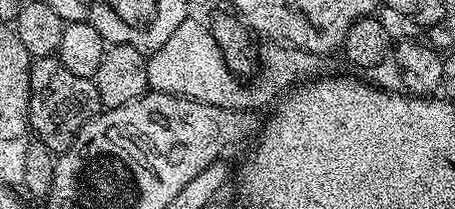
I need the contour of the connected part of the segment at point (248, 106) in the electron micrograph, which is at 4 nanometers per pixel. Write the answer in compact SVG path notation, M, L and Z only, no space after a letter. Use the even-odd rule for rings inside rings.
M195 16L184 19L178 28L174 28L170 40L162 48L151 51L148 58L148 85L157 94L177 94L202 104L214 104L218 108L231 110L252 110L272 101L275 90L287 91L289 88L309 81L317 76L333 73L332 58L322 54L311 54L297 46L287 44L268 44L262 50L262 70L264 79L257 86L243 86L237 75L218 48L211 29L204 26Z

